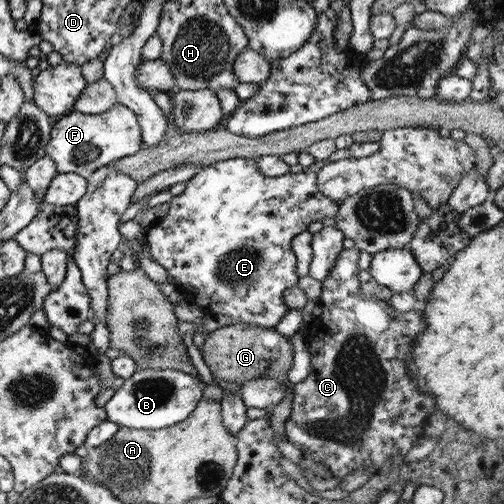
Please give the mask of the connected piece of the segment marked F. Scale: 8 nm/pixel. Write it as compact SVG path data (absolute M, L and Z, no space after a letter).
M116 102L101 114L88 115L71 111L53 119L45 153L58 174L74 173L87 178L101 165L113 165L119 157L133 155L140 145L139 126L134 112L128 106Z

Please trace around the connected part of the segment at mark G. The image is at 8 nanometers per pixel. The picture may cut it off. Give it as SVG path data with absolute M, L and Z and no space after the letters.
M245 323L225 325L209 331L199 350L213 378L242 384L251 379L269 377L278 383L289 384L284 376L291 364L291 343L289 337L279 334L272 327Z

